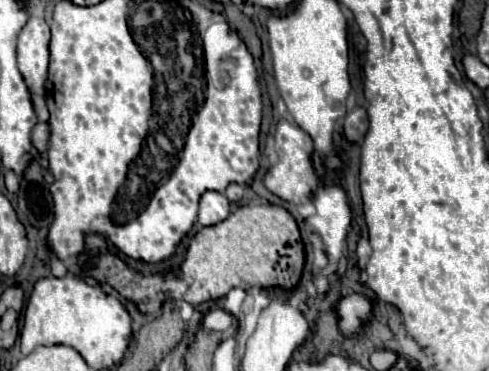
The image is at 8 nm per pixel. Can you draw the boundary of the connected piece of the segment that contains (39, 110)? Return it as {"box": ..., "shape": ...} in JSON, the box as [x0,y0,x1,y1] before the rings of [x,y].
{"box":[31,94,50,122],"shape":[[[32,94],[31,100],[32,100],[32,103],[34,101],[34,110],[37,114],[38,120],[47,122],[50,117],[50,113],[46,104],[45,97]]]}

